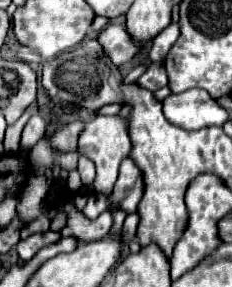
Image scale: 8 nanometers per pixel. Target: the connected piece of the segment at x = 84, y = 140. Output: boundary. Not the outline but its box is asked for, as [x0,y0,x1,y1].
[77,115,131,195]

